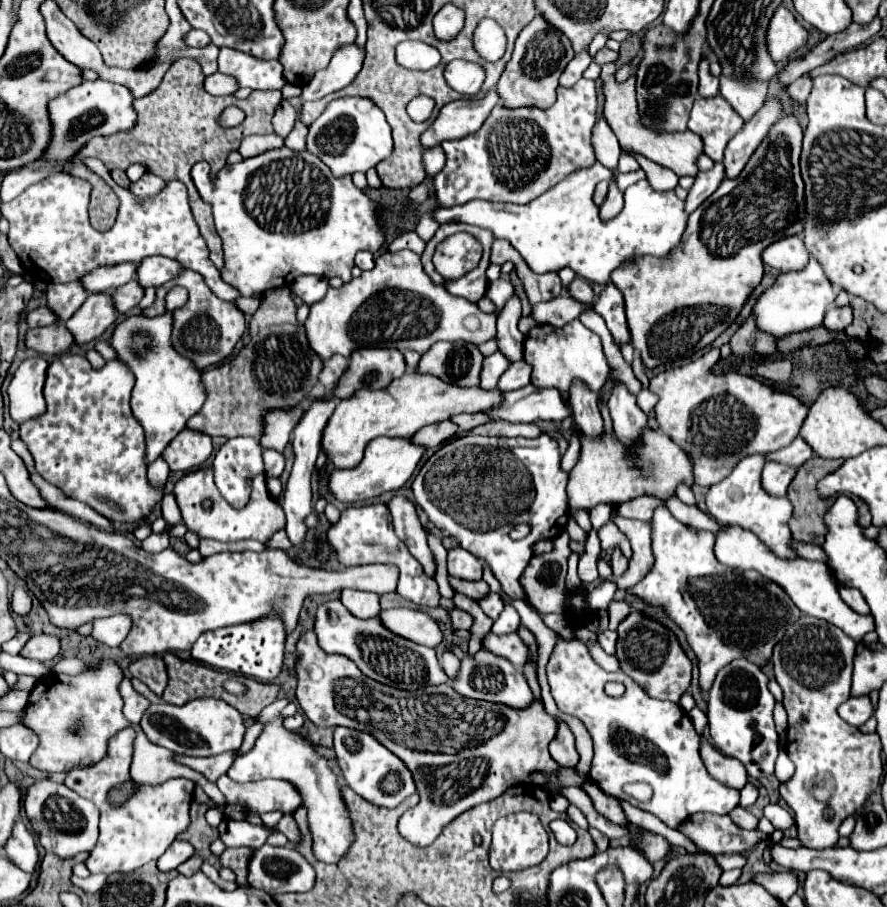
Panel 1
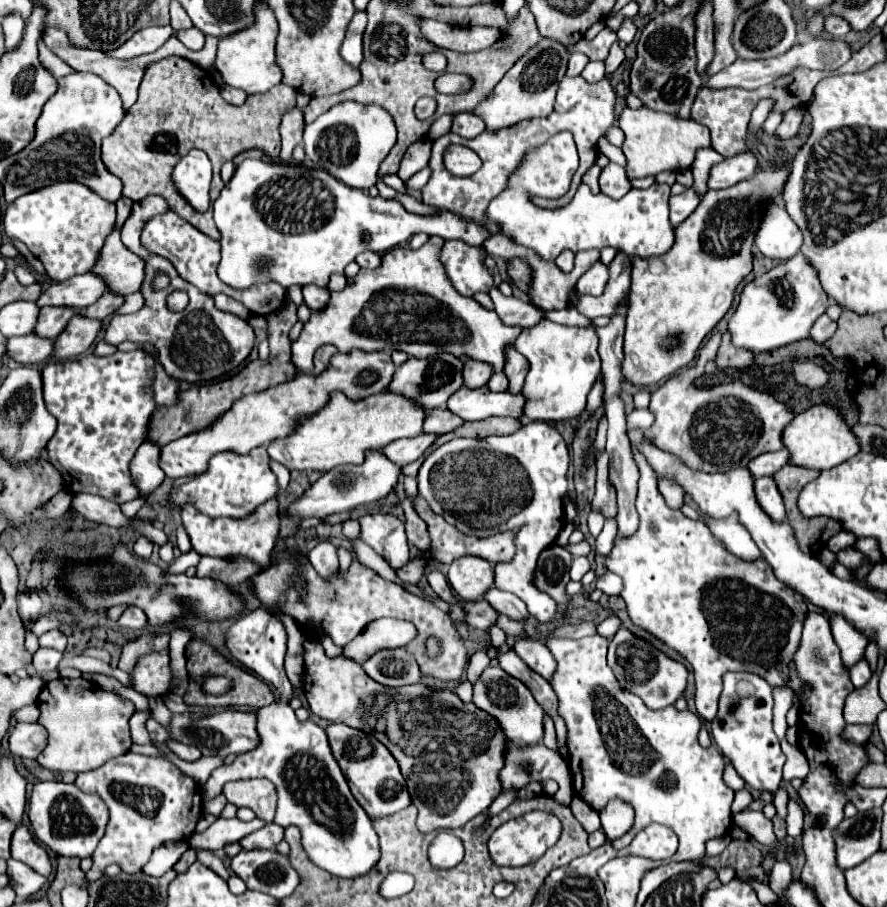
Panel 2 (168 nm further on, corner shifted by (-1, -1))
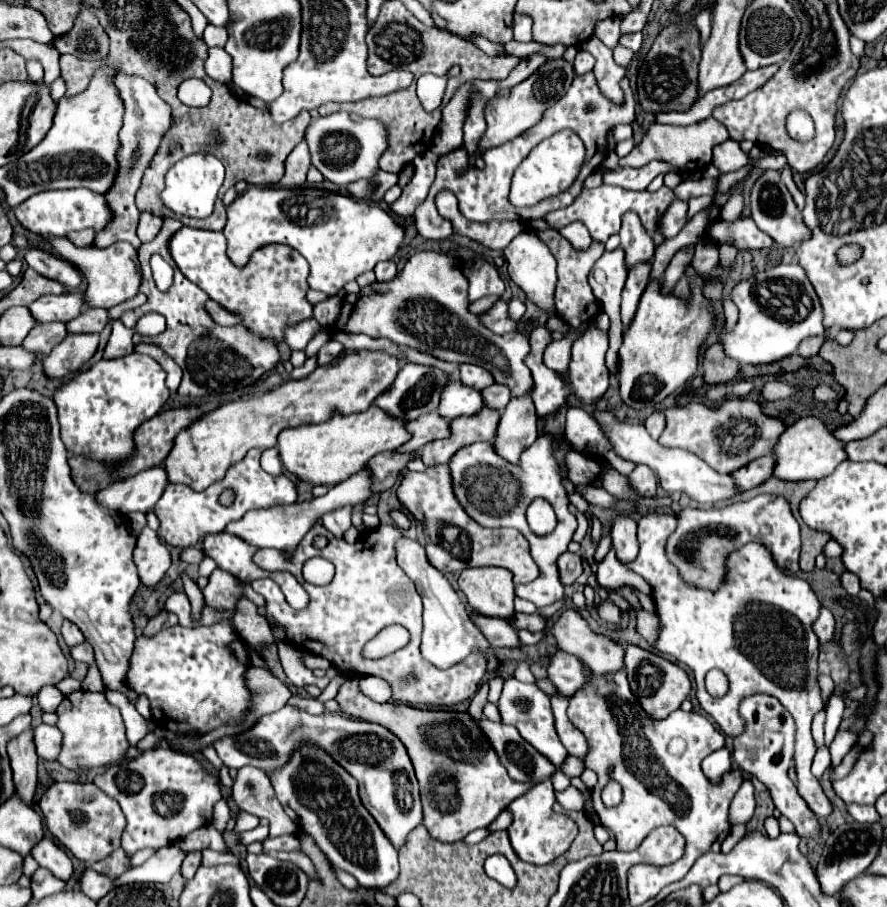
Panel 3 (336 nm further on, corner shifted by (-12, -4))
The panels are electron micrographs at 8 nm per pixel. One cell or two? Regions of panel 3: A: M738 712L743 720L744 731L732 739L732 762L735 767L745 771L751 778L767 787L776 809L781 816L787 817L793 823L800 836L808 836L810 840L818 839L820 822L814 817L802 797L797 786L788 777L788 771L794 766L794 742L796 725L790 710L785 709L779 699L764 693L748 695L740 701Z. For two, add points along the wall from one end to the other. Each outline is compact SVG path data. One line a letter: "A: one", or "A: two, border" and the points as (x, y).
A: one

